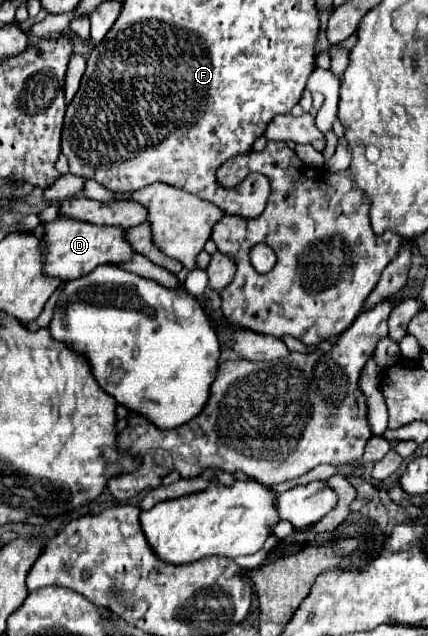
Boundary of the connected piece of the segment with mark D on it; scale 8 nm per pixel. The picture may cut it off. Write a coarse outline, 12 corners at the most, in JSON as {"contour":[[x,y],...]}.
{"contour":[[50,222],[44,274],[76,280],[134,256],[116,226]]}

